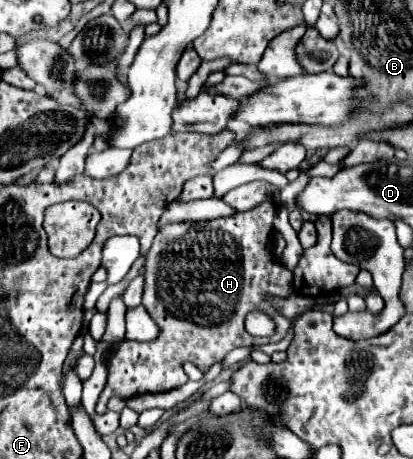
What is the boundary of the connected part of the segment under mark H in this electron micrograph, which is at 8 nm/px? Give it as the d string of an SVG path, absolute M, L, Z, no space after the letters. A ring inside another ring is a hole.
M262 201L260 205L256 205L254 209L250 211L244 211L244 213L238 213L238 215L230 215L230 217L222 217L222 219L212 219L212 221L200 221L200 223L174 223L174 225L168 225L168 227L162 227L152 243L152 249L150 249L150 261L148 261L148 273L146 273L146 291L144 291L144 307L148 309L150 313L150 301L158 301L152 309L152 319L162 327L162 333L158 339L150 341L150 343L138 343L138 341L128 341L124 339L118 349L110 355L108 359L108 379L106 379L106 385L102 389L102 395L96 403L96 413L106 413L106 403L110 397L118 395L118 397L134 397L134 395L142 395L142 393L164 393L164 391L170 391L170 389L176 389L178 385L184 385L186 383L186 373L182 371L182 361L192 361L196 363L202 371L206 371L210 365L214 365L216 361L222 361L226 353L230 353L232 349L236 347L248 347L248 345L264 345L264 343L274 343L274 341L280 341L286 331L290 329L290 323L288 319L284 319L268 301L264 301L264 291L268 293L274 293L274 295L288 295L290 289L292 289L292 271L288 271L282 263L278 263L270 251L266 249L266 243L270 241L270 235L274 231L274 217L276 217L276 205L272 201ZM250 311L264 311L266 315L270 315L276 323L276 331L272 337L252 337L246 333L244 329L244 319Z

